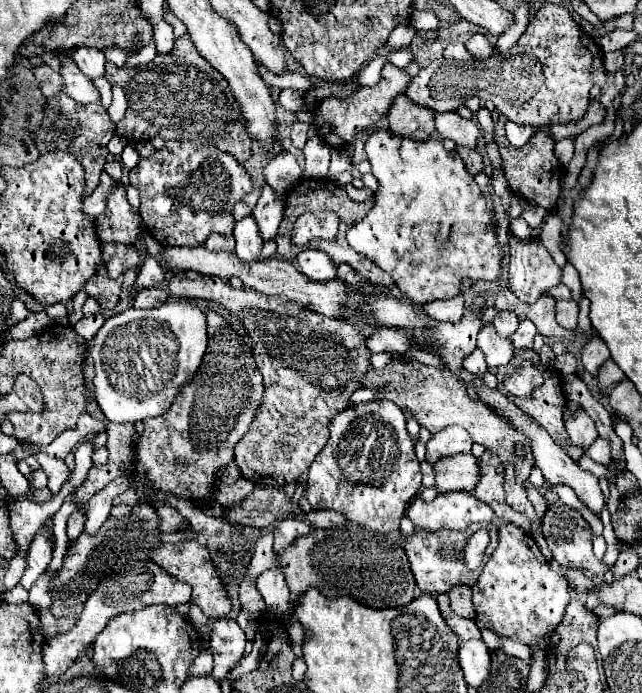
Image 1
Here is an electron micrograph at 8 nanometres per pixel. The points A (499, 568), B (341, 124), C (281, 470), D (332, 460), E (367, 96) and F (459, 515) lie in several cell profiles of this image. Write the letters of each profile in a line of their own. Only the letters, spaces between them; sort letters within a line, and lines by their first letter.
A
B E
C
D
F

